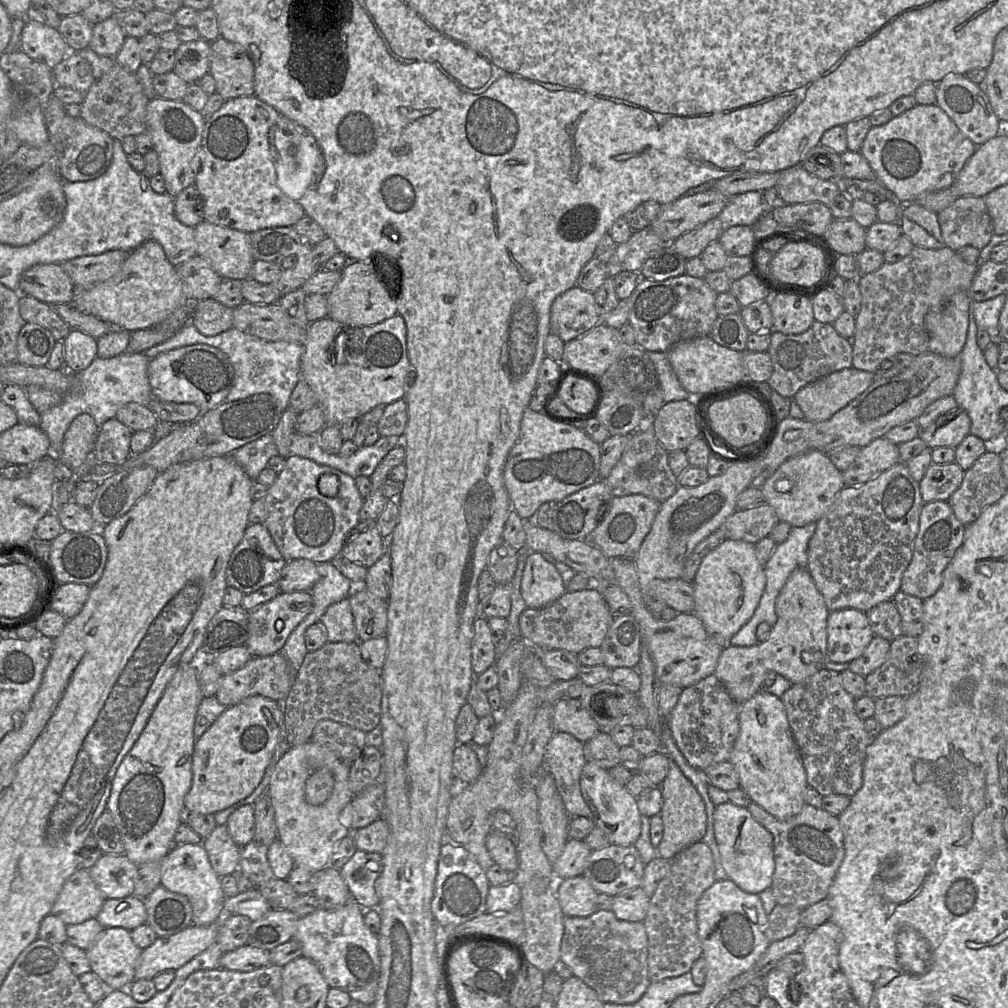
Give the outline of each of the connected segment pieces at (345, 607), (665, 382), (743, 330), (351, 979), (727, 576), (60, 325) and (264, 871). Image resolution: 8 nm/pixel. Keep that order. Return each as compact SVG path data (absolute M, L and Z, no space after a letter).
M348 598L329 605L319 623L325 629L327 642L358 640Z
M647 352L656 369L665 403L686 400L689 392L680 384L668 358L668 352Z
M739 313L718 316L709 336L719 345L739 352L747 351L750 332Z
M354 900L337 909L319 909L300 918L292 939L301 945L302 957L316 963L330 988L345 991L352 1001L371 1005L380 977L380 958L377 935L366 927L363 910Z
M726 539L703 558L693 580L693 613L722 646L729 645L729 640L753 616L766 586L764 565L758 561L754 545Z
M21 294L20 315L26 323L38 324L50 331L56 341L63 341L71 327L59 316L52 305L34 297Z
M255 841L241 847L238 874L245 875L255 887L276 879L268 863L267 849Z

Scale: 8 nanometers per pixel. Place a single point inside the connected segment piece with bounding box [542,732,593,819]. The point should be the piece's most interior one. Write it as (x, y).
(563, 759)

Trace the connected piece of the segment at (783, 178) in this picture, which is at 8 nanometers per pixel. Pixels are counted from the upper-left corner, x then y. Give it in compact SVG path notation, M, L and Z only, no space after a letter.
M795 165L779 172L775 190L779 203L821 202L829 205L843 192L843 187L837 180L821 179L807 172L801 165Z

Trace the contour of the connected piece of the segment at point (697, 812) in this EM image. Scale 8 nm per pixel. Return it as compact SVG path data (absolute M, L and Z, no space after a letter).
M671 759L669 771L659 788L662 792L662 807L659 815L663 822L663 836L657 853L662 859L670 860L683 849L702 840L707 828L707 813L698 791Z

